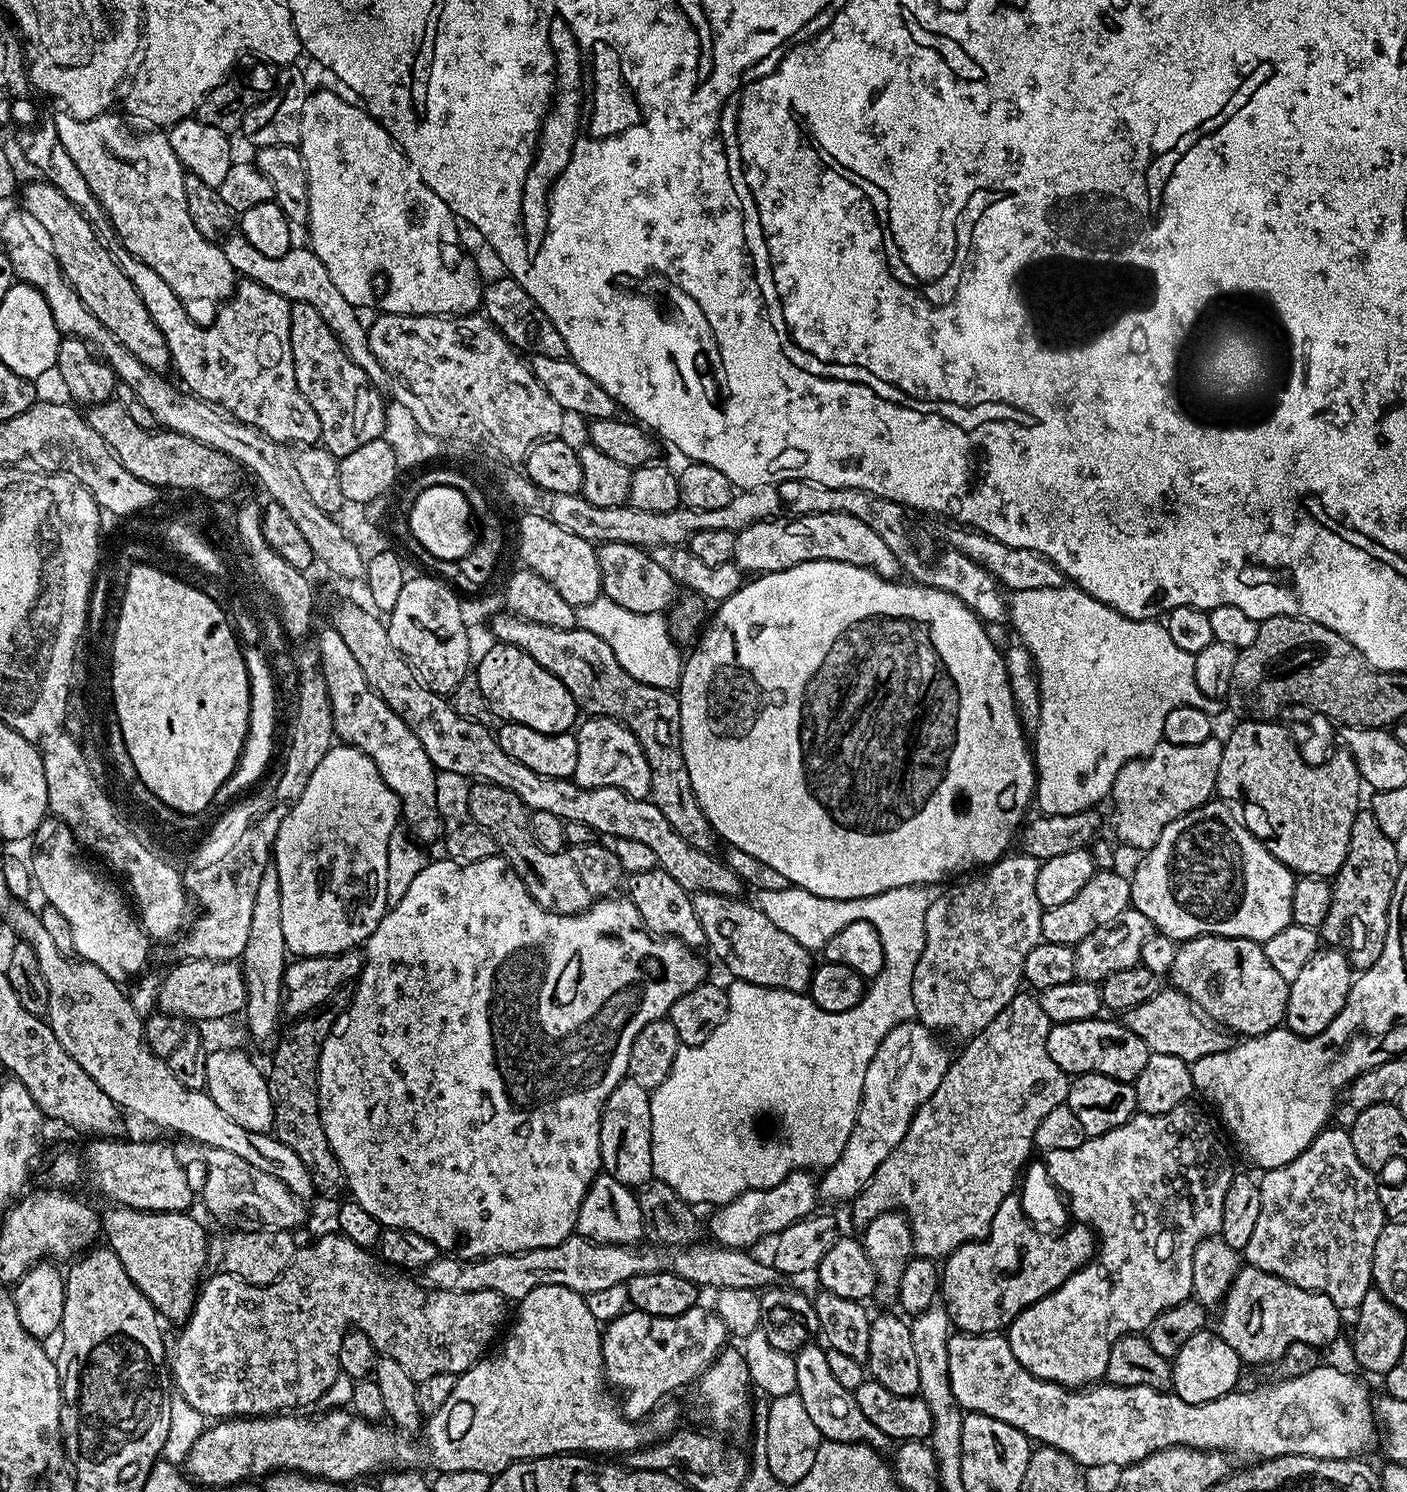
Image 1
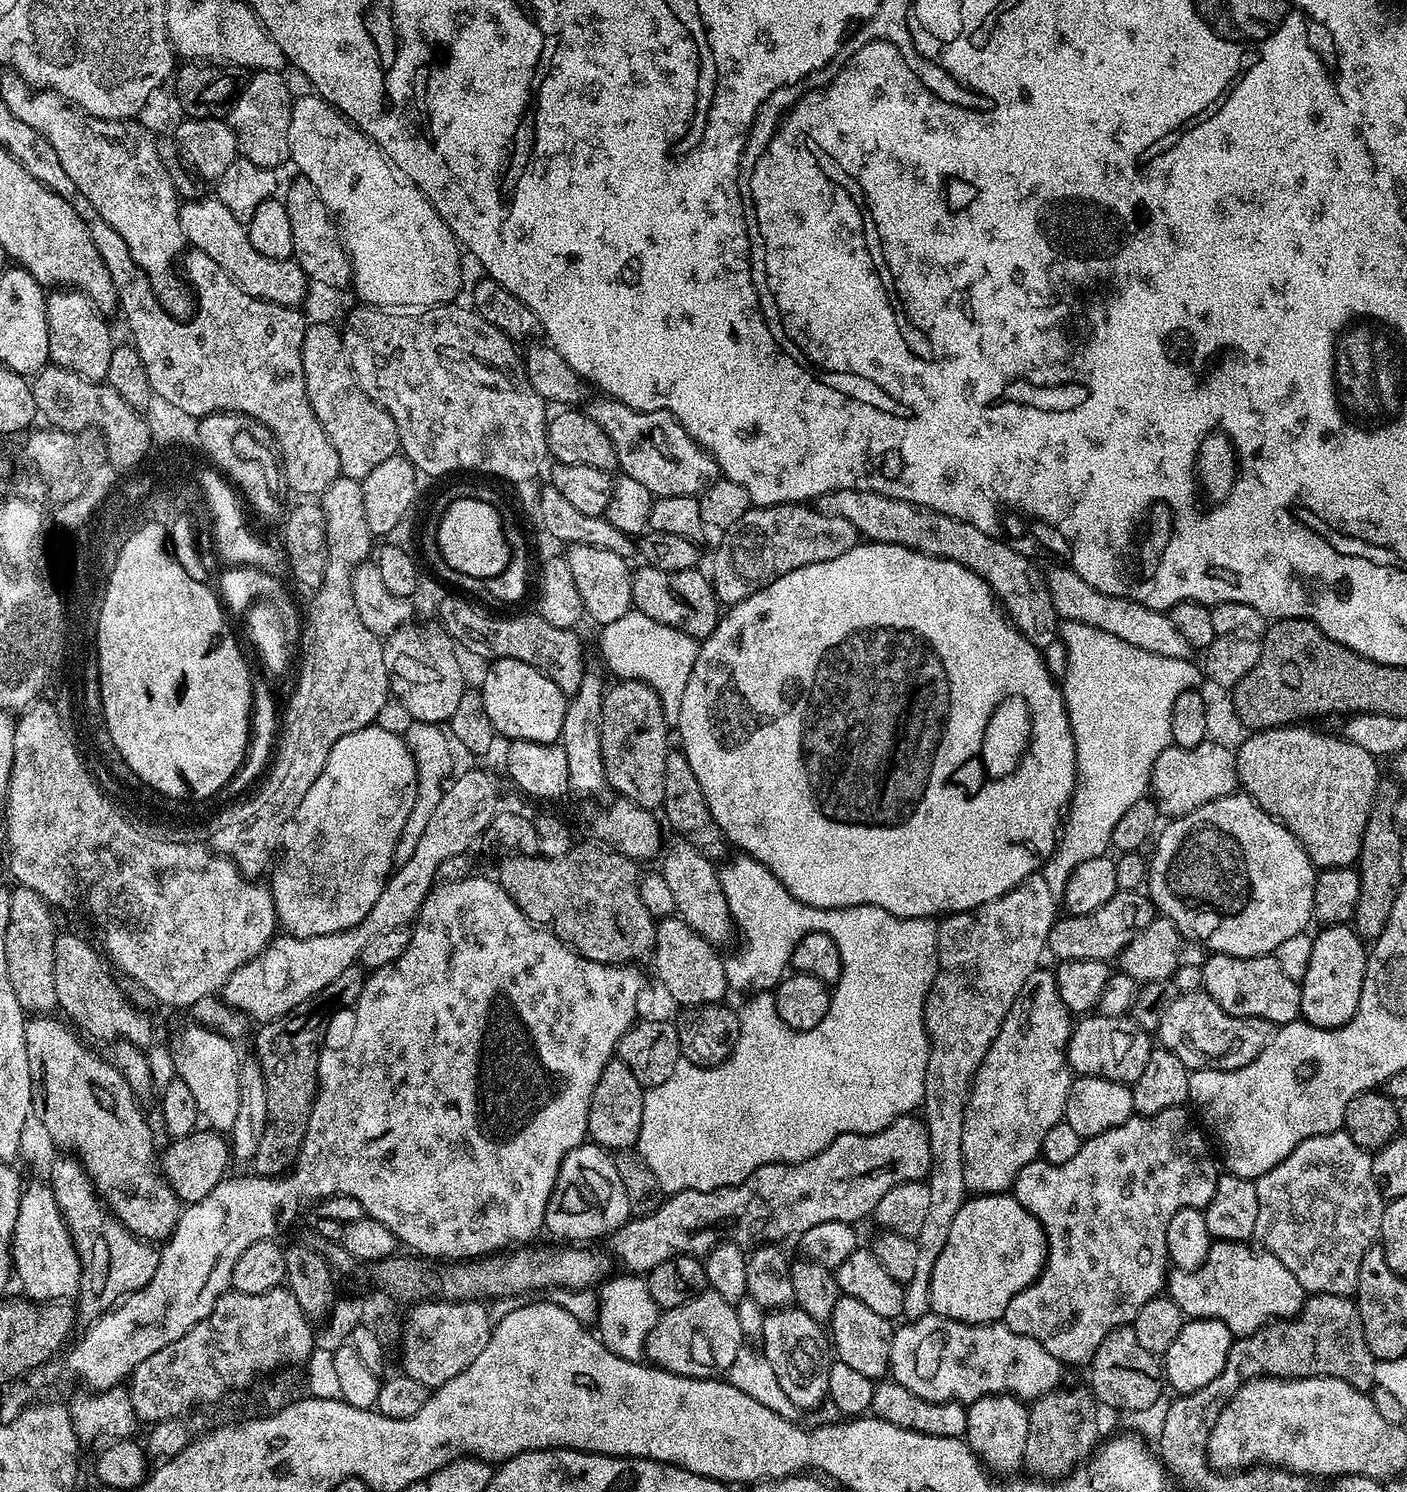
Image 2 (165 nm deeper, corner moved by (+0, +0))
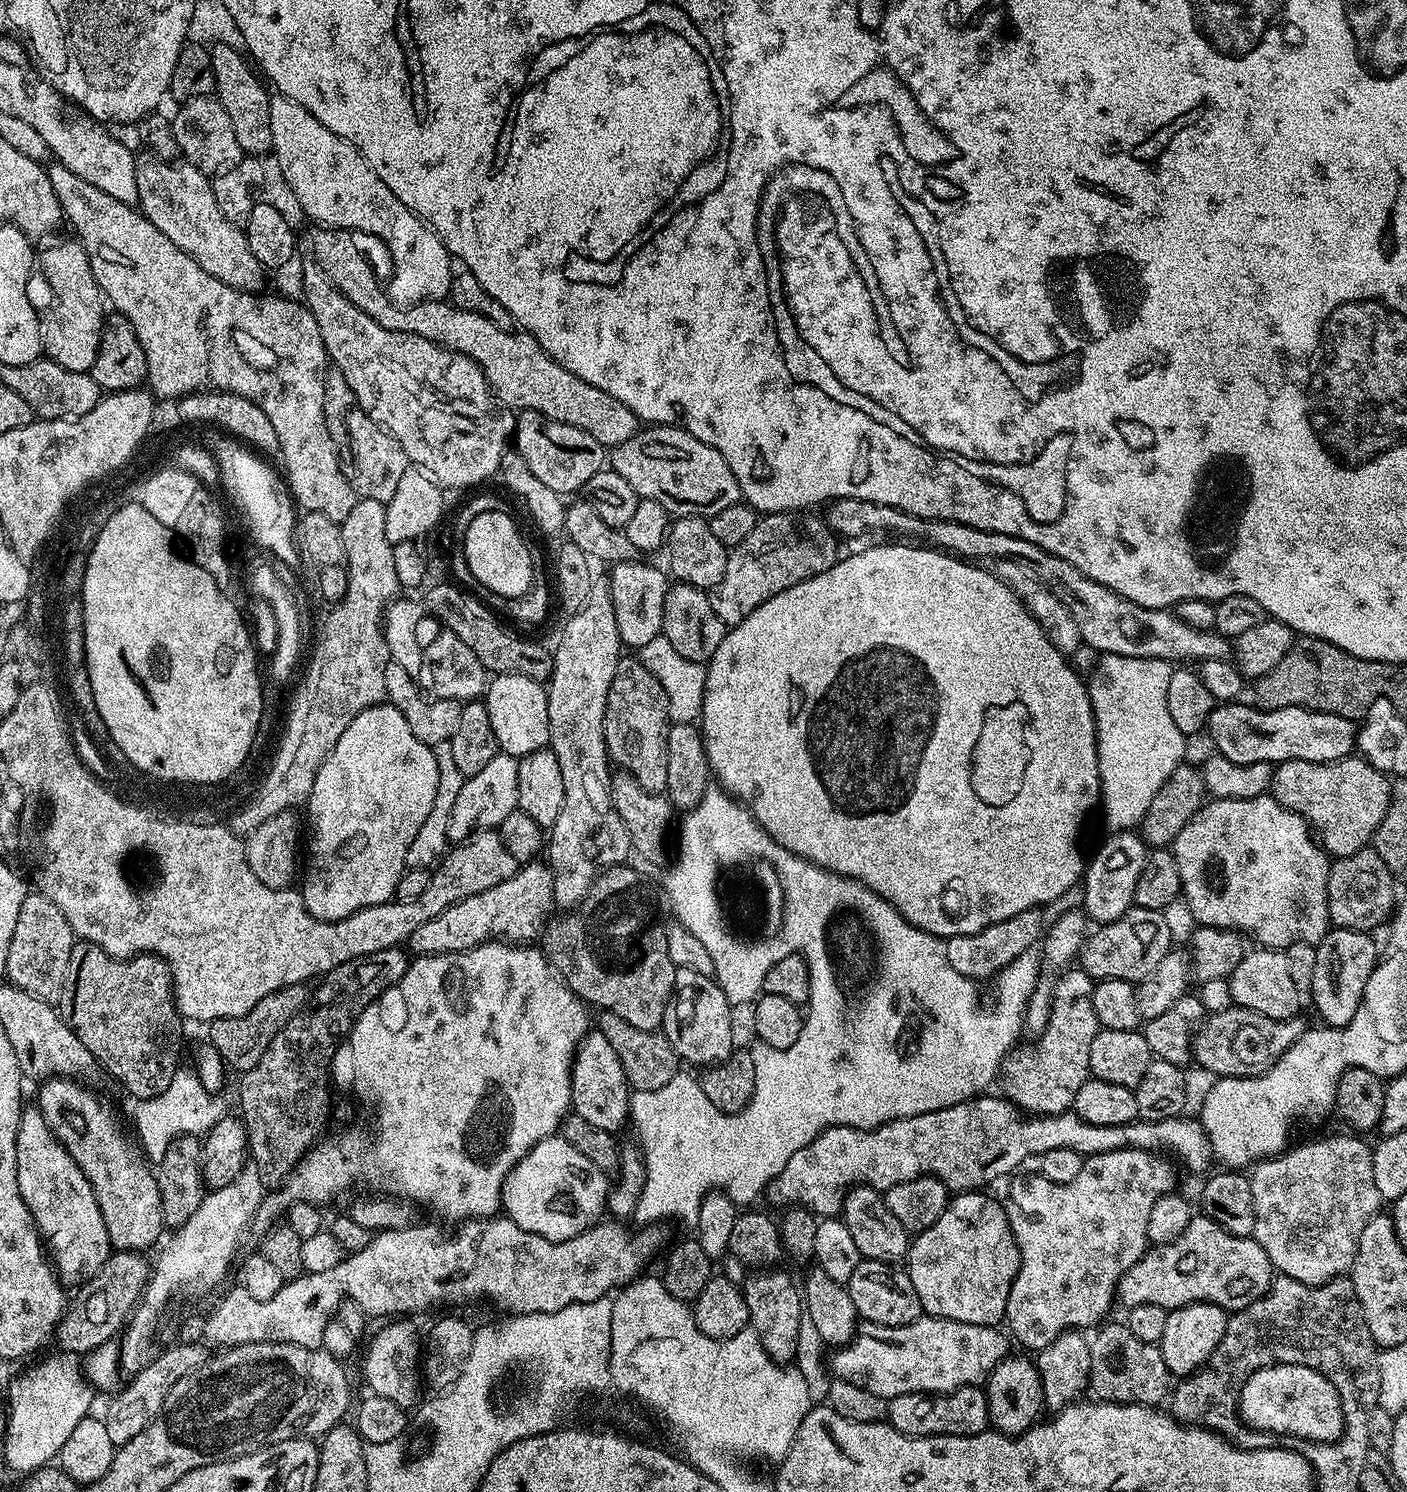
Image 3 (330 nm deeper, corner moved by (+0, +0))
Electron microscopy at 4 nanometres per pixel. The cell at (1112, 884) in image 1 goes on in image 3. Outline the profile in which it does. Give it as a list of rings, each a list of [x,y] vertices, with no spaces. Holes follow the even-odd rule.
[[[1133,906],[1122,914],[1122,918],[1099,925],[1096,933],[1093,936],[1091,933],[1080,947],[1078,966],[1093,981],[1110,978],[1133,982],[1145,980],[1173,947],[1172,928],[1164,915],[1163,911]]]

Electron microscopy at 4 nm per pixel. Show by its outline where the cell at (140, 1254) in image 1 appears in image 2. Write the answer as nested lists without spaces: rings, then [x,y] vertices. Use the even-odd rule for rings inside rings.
[[[40,1014],[35,1018],[29,1019],[26,1023],[26,1054],[30,1054],[30,1078],[32,1079],[32,1110],[41,1116],[43,1125],[47,1127],[47,1132],[57,1149],[73,1148],[75,1155],[78,1157],[81,1164],[84,1165],[85,1170],[88,1171],[88,1177],[92,1180],[92,1185],[96,1188],[96,1193],[102,1197],[105,1204],[108,1205],[108,1210],[113,1212],[120,1223],[125,1224],[126,1227],[132,1231],[136,1236],[142,1240],[149,1242],[167,1241],[168,1237],[176,1229],[177,1222],[180,1221],[180,1213],[182,1211],[182,1202],[176,1196],[176,1191],[173,1190],[172,1185],[168,1183],[167,1178],[162,1175],[162,1164],[158,1159],[158,1148],[156,1152],[156,1140],[152,1137],[152,1128],[148,1125],[148,1120],[144,1117],[144,1112],[140,1109],[141,1101],[138,1099],[131,1086],[126,1082],[123,1074],[116,1069],[116,1065],[112,1063],[111,1059],[99,1056],[96,1052],[91,1052],[86,1045],[80,1044],[80,1040],[75,1036],[77,1033],[71,1027],[64,1028],[65,1021],[52,1020],[51,1015]]]

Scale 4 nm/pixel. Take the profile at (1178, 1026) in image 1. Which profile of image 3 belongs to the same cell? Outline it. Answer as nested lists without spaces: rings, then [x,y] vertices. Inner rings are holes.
[[[1235,1006],[1213,1012],[1192,1033],[1192,1060],[1200,1063],[1213,1077],[1261,1076],[1305,1032],[1303,1019],[1275,1020],[1249,1008]]]

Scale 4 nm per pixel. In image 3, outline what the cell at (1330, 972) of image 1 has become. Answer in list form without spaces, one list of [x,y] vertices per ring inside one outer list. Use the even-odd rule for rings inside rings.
[[[1333,927],[1322,937],[1316,945],[1316,957],[1314,958],[1314,982],[1310,999],[1316,1007],[1316,1012],[1321,1016],[1323,1023],[1329,1028],[1345,1028],[1354,1018],[1358,1006],[1364,997],[1366,982],[1370,982],[1370,974],[1376,969],[1378,959],[1378,944],[1372,941],[1373,937],[1367,932],[1355,932],[1353,928]]]

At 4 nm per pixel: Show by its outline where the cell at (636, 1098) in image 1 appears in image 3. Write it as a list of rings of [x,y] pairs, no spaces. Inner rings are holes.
[[[598,1030],[589,1031],[576,1047],[576,1056],[572,1060],[571,1111],[590,1122],[590,1126],[598,1126],[598,1130],[613,1134],[619,1133],[619,1128],[629,1123],[630,1089],[626,1070],[622,1070],[618,1054],[614,1054],[610,1042],[606,1042]]]

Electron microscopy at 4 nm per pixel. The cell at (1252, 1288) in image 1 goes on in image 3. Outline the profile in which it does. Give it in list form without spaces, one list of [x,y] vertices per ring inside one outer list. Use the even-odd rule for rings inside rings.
[[[1196,1214],[1180,1237],[1169,1244],[1149,1247],[1144,1256],[1122,1274],[1116,1284],[1116,1300],[1124,1303],[1125,1309],[1143,1304],[1169,1310],[1187,1304],[1217,1304],[1233,1313],[1262,1298],[1272,1289],[1273,1279],[1270,1258],[1256,1240],[1230,1234],[1209,1216]]]

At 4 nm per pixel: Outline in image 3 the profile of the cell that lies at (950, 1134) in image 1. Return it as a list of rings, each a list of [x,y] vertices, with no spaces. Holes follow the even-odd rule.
[[[1079,966],[1069,967],[1061,971],[1059,976],[1060,981],[1051,985],[1052,1003],[1048,1006],[1048,1019],[1042,1031],[1035,1037],[1036,1044],[1029,1048],[1013,1047],[1004,1057],[998,1073],[999,1079],[1004,1079],[1003,1095],[1025,1113],[1038,1116],[1057,1116],[1059,1112],[1071,1109],[1074,1094],[1078,1094],[1078,1090],[1082,1090],[1082,1086],[1090,1078],[1090,1042],[1094,1042],[1096,1033],[1101,1029],[1094,1014],[1092,977],[1087,976]]]

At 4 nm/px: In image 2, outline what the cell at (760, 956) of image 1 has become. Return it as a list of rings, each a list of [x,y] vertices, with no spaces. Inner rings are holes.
[[[677,839],[675,843],[663,849],[662,871],[670,886],[670,894],[674,897],[676,912],[703,940],[709,940],[717,946],[723,945],[723,940],[734,932],[734,925],[728,909],[729,893],[720,889],[721,873],[713,861],[698,854],[698,850],[694,850],[694,846],[685,840]]]

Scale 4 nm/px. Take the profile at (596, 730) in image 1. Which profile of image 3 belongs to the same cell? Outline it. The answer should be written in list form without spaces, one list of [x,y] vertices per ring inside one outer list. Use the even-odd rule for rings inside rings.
[[[621,659],[618,670],[614,674],[614,682],[610,682],[610,694],[606,698],[606,714],[604,715],[604,737],[608,754],[613,765],[619,766],[628,772],[648,792],[663,793],[666,789],[666,738],[670,721],[668,719],[668,699],[666,690],[646,670],[646,666],[640,664],[639,659]]]

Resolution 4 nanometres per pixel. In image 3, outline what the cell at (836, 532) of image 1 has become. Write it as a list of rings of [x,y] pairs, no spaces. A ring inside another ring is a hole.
[[[804,510],[761,515],[749,536],[729,551],[726,574],[710,592],[714,614],[724,625],[742,622],[774,594],[782,594],[782,590],[790,590],[790,586],[798,586],[798,582],[814,578],[836,564],[836,533],[821,517],[819,520],[808,515],[812,514]]]

